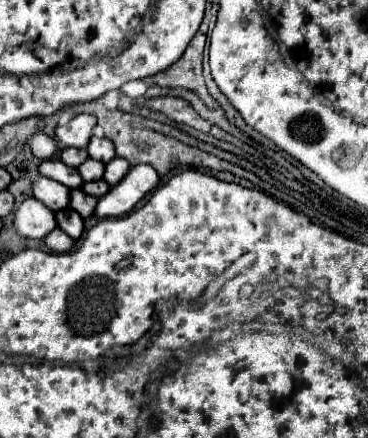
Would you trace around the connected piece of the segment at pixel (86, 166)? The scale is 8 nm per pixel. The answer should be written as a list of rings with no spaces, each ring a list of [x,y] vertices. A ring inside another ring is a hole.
[[[87,158],[87,160],[79,166],[79,174],[81,174],[81,178],[83,178],[85,182],[89,182],[89,180],[99,180],[99,178],[103,178],[103,174],[105,174],[105,164],[101,164],[101,162],[93,160],[93,158]]]

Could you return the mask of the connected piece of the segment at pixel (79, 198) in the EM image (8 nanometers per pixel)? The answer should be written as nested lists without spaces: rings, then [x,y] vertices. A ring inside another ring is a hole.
[[[81,188],[77,190],[71,190],[71,204],[69,204],[73,210],[77,210],[83,218],[89,218],[93,216],[95,212],[95,206],[97,206],[97,198],[91,198],[89,194],[83,194]]]

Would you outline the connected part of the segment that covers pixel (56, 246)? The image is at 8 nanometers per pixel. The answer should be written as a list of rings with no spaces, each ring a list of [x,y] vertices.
[[[55,228],[51,234],[45,236],[45,244],[53,250],[53,252],[69,252],[75,244],[75,240],[71,240],[61,228]]]

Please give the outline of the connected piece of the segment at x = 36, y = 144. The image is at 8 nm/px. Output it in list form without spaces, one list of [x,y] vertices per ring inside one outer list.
[[[37,132],[33,138],[31,138],[31,152],[41,158],[41,160],[49,160],[55,156],[57,152],[57,142],[53,138],[49,138],[47,134],[43,132]]]

